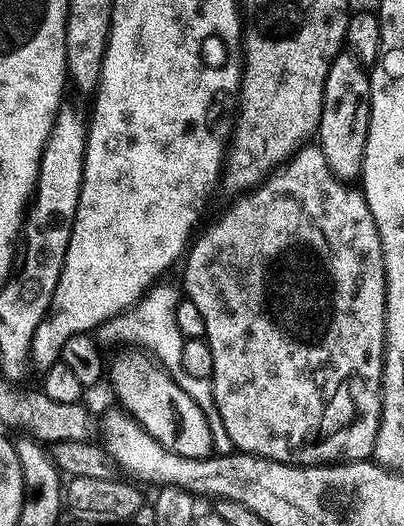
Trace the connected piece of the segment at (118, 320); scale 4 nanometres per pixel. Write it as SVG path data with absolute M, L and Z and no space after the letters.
M165 283L154 285L132 308L106 321L101 334L115 342L125 342L129 344L127 346L146 350L176 382L182 375L183 346L185 345L185 337L179 330L174 312L181 294L178 287L176 290L175 287Z

